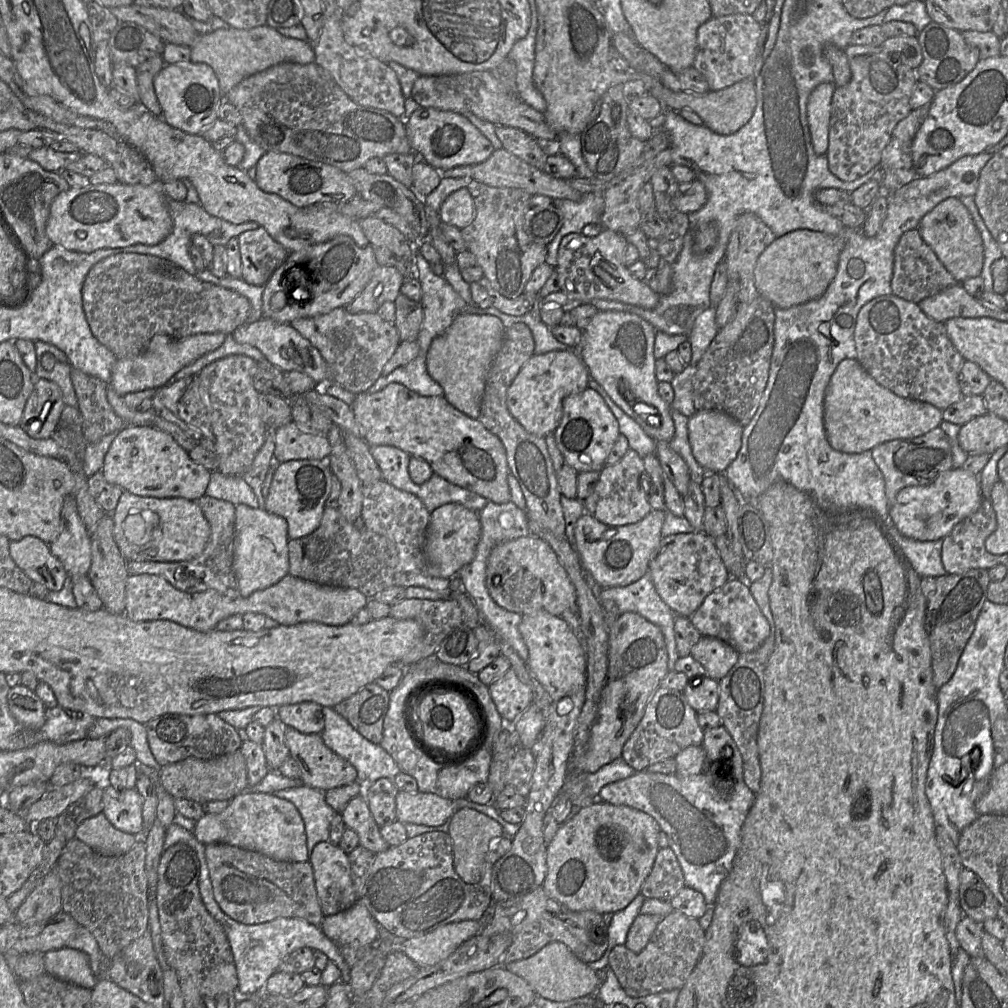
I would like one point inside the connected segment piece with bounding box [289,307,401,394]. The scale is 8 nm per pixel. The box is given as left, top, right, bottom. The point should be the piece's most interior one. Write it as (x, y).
(356, 347)

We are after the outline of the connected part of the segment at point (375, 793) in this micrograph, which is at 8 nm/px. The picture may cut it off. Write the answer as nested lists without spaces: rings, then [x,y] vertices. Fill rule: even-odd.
[[[383,777],[373,783],[366,784],[364,796],[379,827],[397,820],[396,795],[398,792],[399,790],[391,778]]]

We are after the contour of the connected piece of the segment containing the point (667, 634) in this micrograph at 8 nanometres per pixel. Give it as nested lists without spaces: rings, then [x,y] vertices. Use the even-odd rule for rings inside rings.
[[[648,570],[639,580],[627,586],[601,589],[598,600],[613,601],[620,614],[634,612],[659,627],[665,641],[668,671],[675,671],[674,665],[679,655],[676,649],[673,627],[677,615],[656,592]]]

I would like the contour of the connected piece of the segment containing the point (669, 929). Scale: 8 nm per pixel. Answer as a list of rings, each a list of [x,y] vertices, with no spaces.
[[[674,910],[660,921],[642,951],[635,953],[624,944],[617,945],[609,954],[608,965],[617,976],[621,987],[631,997],[680,990],[701,957],[705,932],[698,919]]]

